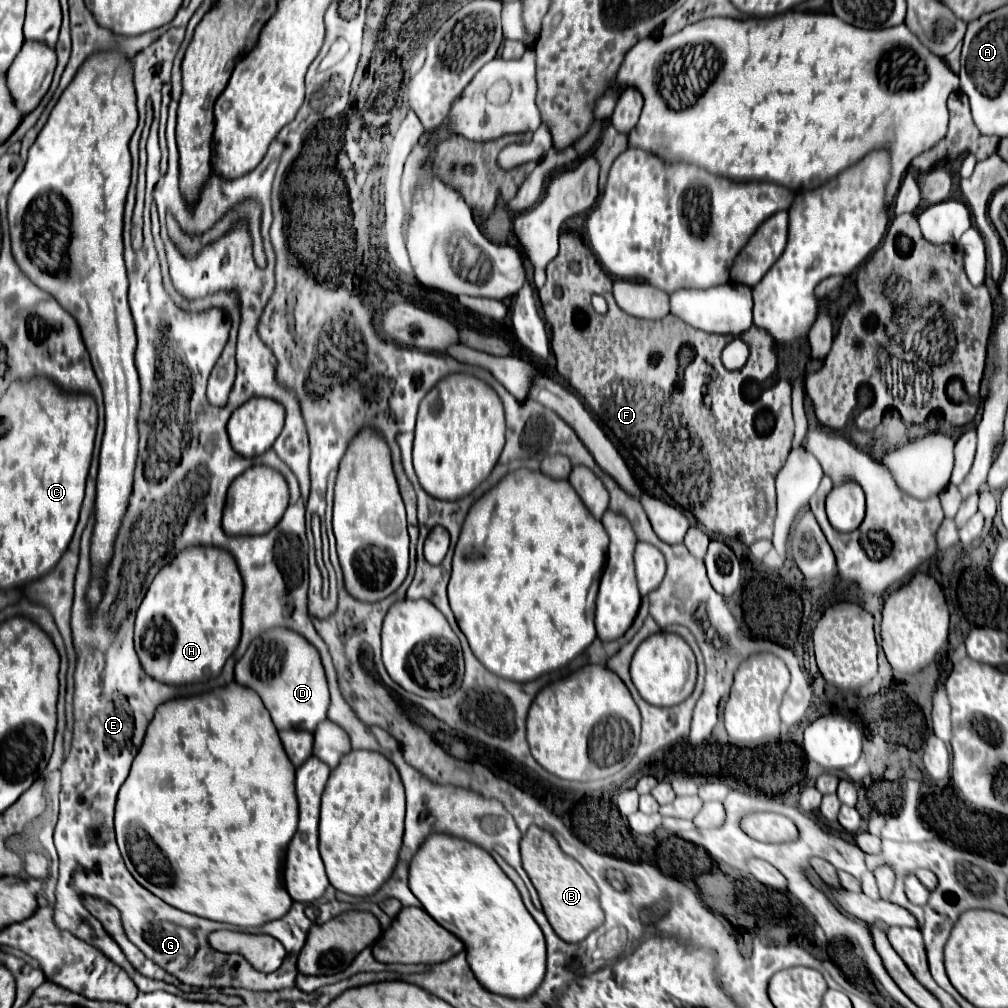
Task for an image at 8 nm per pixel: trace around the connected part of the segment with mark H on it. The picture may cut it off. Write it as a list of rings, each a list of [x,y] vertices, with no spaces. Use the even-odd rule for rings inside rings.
[[[188,546],[178,552],[152,580],[136,614],[134,644],[144,670],[164,684],[206,682],[222,672],[222,666],[240,642],[240,606],[242,576],[228,550],[214,546]]]

